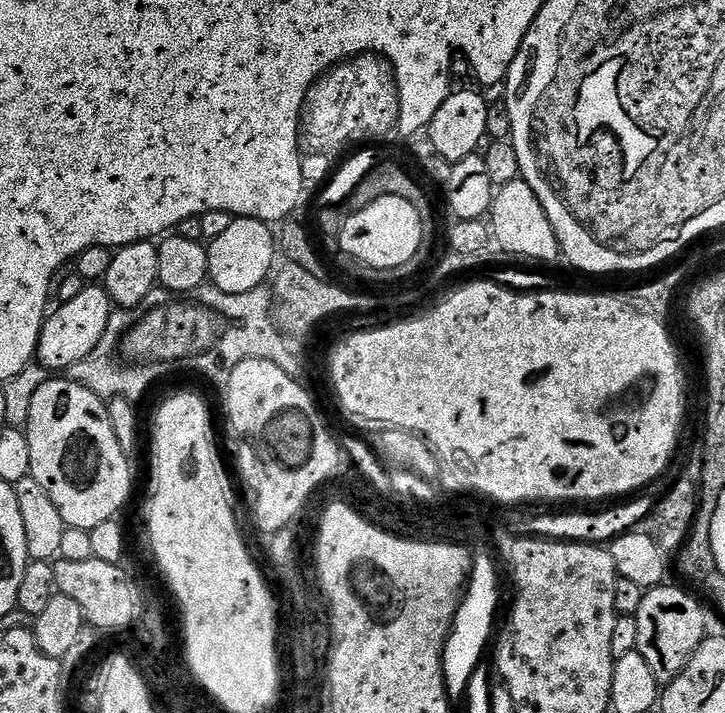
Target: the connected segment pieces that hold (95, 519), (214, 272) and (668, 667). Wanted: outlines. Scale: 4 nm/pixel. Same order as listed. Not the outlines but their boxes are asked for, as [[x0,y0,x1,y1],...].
[[26,378,132,529],[207,216,278,295],[635,587,709,686]]

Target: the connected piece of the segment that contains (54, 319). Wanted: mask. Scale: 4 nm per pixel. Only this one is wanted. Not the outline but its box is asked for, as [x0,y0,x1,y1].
[35,286,114,374]

